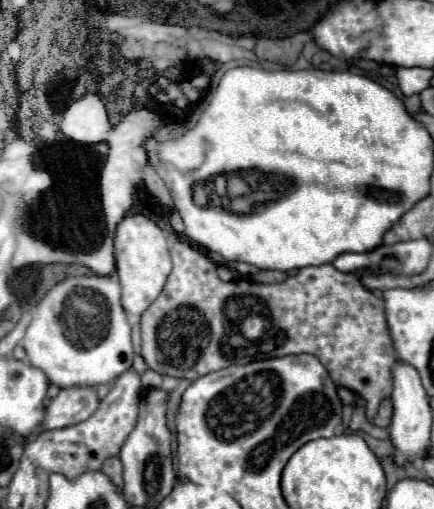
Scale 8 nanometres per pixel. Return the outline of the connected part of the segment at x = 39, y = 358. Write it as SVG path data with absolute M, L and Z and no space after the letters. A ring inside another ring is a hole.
M83 275L83 277L67 277L63 281L59 281L55 287L51 287L47 291L47 295L35 305L33 309L33 319L25 331L25 337L23 337L23 349L27 351L27 357L29 357L29 363L33 367L39 367L47 373L49 381L59 385L61 389L63 387L73 387L73 385L91 385L91 387L97 387L101 383L111 383L115 377L119 377L127 367L131 367L133 363L133 345L131 345L131 325L127 323L127 315L121 307L121 285L117 281L117 277L101 277L101 275ZM77 291L85 291L85 297L87 293L93 293L93 313L89 315L87 309L83 307L83 315L81 315L81 309L79 315L73 313L67 313L67 299L73 297L73 293Z

